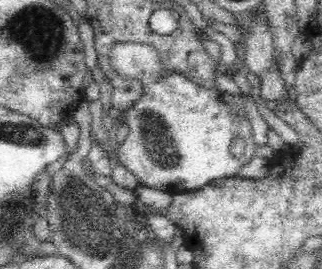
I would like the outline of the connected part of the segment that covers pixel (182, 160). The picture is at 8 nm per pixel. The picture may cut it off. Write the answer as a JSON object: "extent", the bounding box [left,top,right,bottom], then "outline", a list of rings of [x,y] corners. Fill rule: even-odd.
{"extent":[109,42,257,194],"outline":[[[136,42],[116,44],[109,51],[109,62],[117,74],[121,74],[125,78],[139,78],[143,84],[142,92],[145,92],[145,95],[139,97],[133,107],[124,110],[123,117],[118,120],[127,123],[129,132],[125,140],[114,147],[113,155],[118,163],[136,175],[142,186],[161,189],[170,194],[196,190],[213,181],[235,177],[241,167],[255,157],[257,144],[253,140],[251,124],[245,116],[242,95],[229,94],[218,88],[207,89],[202,85],[195,84],[187,76],[163,69],[160,66],[157,50],[145,44]],[[235,137],[240,137],[245,144],[245,153],[241,154],[240,158],[233,158],[233,154],[231,154],[231,143]]]}

